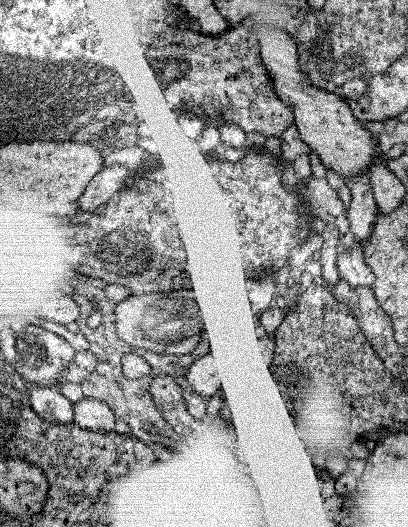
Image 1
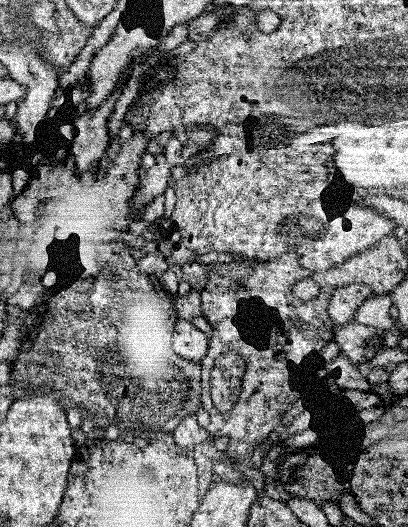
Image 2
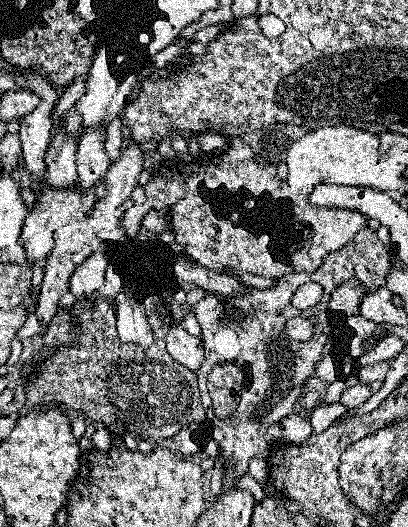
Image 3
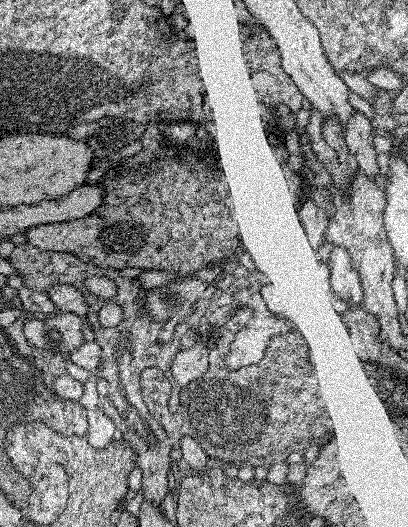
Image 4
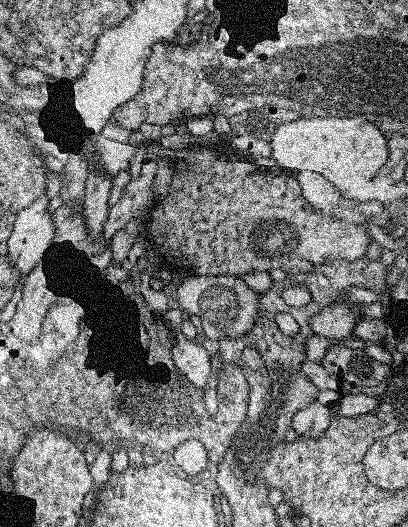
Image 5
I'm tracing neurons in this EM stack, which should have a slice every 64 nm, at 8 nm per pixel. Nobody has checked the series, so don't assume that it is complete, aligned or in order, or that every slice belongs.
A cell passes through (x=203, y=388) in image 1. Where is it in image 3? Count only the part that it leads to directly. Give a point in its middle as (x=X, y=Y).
(x=187, y=351)

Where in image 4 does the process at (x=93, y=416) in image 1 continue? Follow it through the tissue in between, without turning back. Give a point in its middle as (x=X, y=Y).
(x=100, y=431)

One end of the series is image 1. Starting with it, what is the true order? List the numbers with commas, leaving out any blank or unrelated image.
1, 5, 4, 3, 2

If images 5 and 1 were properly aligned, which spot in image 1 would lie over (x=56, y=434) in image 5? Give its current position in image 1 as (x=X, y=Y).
(x=393, y=430)

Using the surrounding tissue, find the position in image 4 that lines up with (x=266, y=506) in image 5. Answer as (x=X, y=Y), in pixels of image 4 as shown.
(x=142, y=487)

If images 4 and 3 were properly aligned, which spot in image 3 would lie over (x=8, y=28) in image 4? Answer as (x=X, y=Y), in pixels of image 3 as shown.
(x=377, y=27)

